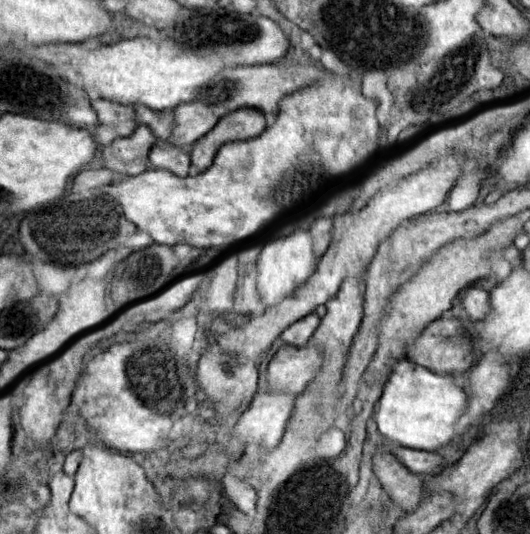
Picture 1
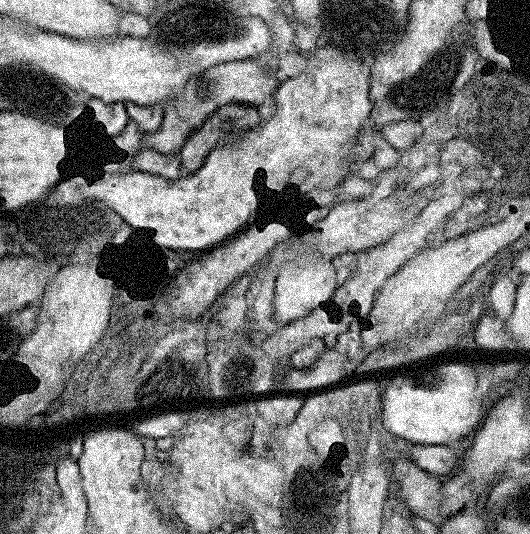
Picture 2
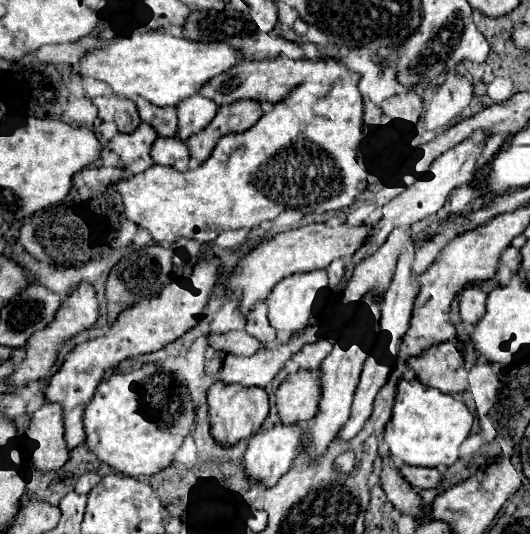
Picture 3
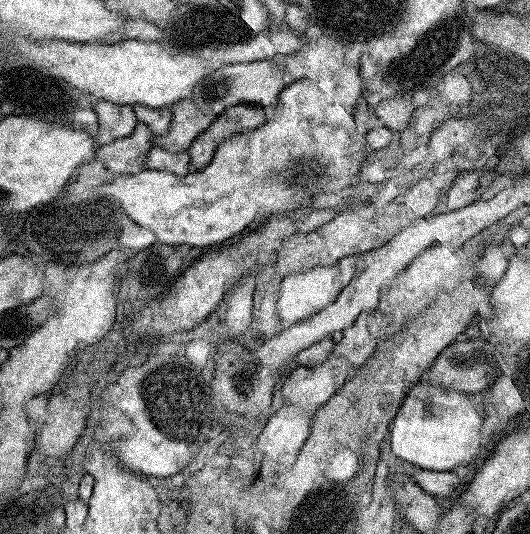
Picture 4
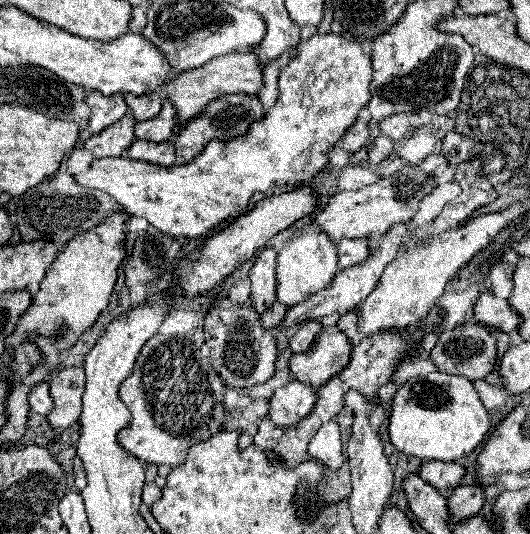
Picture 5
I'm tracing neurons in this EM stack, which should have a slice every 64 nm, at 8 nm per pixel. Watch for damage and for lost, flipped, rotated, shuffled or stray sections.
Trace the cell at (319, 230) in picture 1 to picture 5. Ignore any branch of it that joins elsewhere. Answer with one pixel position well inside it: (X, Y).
(352, 252)

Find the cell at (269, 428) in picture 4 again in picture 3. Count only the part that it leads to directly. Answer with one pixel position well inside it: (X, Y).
(270, 454)

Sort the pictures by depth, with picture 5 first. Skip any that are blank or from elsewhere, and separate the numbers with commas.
5, 2, 4, 1, 3

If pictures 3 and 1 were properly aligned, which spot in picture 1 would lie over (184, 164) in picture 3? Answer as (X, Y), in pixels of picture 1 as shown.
(185, 168)

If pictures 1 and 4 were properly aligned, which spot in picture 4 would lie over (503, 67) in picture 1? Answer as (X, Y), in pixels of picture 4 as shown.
(487, 40)

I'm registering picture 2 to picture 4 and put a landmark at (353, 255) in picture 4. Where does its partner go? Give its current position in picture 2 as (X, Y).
(346, 256)

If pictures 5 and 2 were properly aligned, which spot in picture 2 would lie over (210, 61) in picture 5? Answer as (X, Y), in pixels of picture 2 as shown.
(211, 70)

